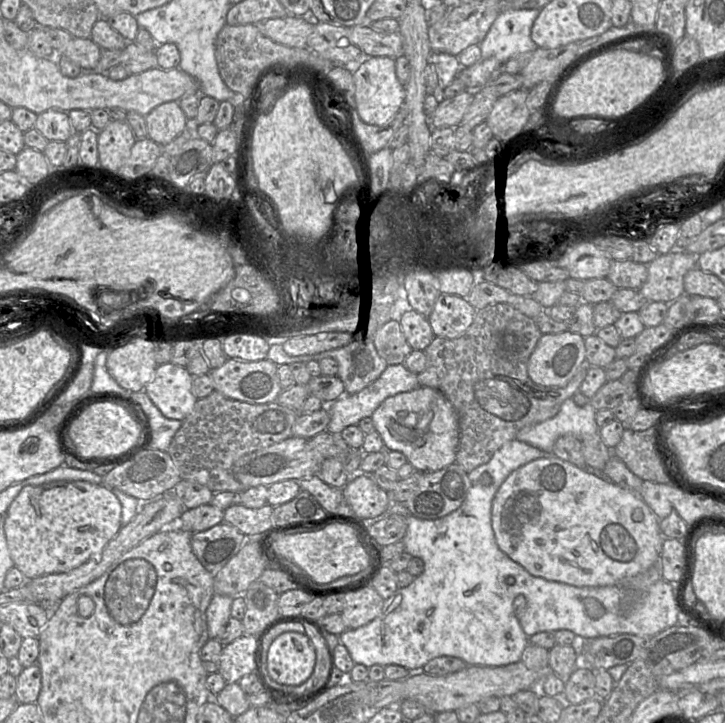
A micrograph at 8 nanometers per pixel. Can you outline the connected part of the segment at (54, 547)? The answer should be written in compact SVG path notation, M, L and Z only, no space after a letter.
M55 481L26 486L8 508L4 532L11 559L26 580L69 572L99 554L122 527L118 498L104 485Z

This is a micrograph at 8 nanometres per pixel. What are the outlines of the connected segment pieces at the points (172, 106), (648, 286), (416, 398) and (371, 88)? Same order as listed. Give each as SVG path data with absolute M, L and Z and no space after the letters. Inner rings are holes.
M178 101L163 103L145 116L148 137L166 145L184 131L187 119Z
M672 250L647 265L647 279L639 289L647 301L670 304L684 294L684 276L697 267L697 256Z
M419 386L384 400L371 416L387 451L403 453L422 473L433 473L456 462L459 444L458 415L452 403L437 389Z
M364 57L356 65L345 67L352 68L353 80L355 84L356 110L358 112L360 119L368 125L387 125L399 112L405 100L405 86L400 83L396 76L395 58Z

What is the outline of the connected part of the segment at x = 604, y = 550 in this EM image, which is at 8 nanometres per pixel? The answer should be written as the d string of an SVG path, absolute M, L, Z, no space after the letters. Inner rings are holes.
M554 455L535 459L513 471L492 501L492 528L499 548L531 575L576 587L628 583L658 564L663 534L659 519L636 493L607 479L601 471L579 468Z

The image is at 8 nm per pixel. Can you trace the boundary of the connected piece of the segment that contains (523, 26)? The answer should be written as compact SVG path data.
M541 9L502 11L493 22L483 41L479 44L482 59L496 58L500 63L538 48L531 38L531 28Z

